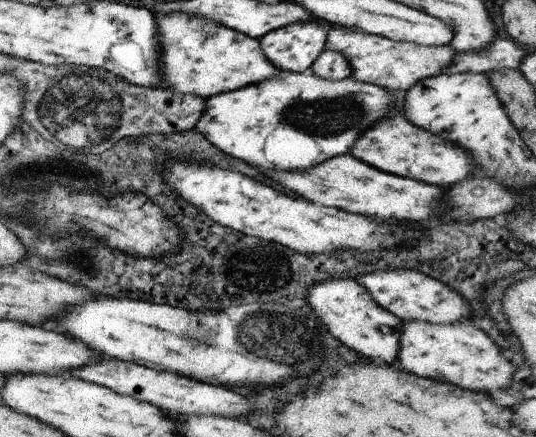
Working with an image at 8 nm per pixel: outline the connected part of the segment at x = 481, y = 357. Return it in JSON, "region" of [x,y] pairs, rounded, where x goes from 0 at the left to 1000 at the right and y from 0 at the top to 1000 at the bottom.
{"region":[[[769,732],[752,739],[746,769],[746,831],[757,849],[813,867],[825,876],[847,876],[877,895],[937,895],[955,881],[959,835],[940,817],[933,794],[896,753],[873,737],[804,741]]]}

